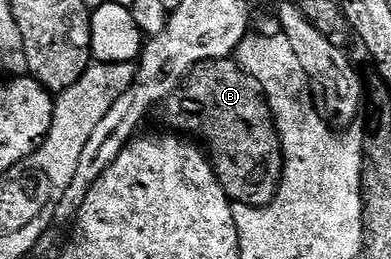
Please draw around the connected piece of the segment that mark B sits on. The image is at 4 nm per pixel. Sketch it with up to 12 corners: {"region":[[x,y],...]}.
{"region":[[237,60],[195,65],[161,105],[206,140],[234,203],[270,205],[282,141]]}

